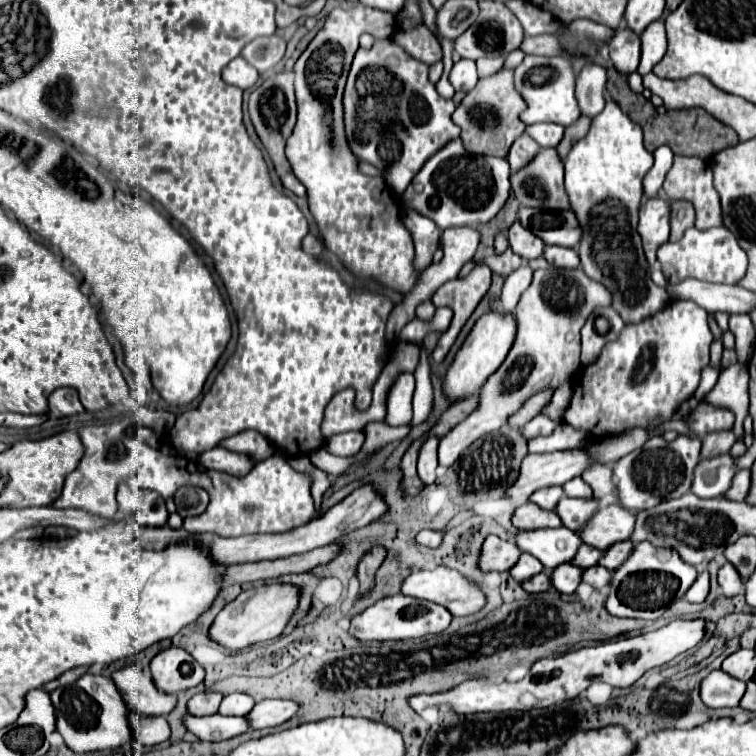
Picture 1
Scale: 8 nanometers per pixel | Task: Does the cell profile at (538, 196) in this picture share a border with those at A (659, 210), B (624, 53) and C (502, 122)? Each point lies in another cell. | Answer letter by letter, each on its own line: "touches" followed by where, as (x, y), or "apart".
A: apart
B: apart
C: apart

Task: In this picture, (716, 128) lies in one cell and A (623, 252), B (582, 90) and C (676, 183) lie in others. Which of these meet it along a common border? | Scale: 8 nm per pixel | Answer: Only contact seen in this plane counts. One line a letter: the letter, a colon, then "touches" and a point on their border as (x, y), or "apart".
A: touches (633, 121)
B: touches (605, 82)
C: touches (692, 156)

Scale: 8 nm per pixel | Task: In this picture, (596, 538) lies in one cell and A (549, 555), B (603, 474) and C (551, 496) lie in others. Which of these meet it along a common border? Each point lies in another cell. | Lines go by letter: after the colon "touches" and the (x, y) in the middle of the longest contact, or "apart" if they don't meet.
A: touches (579, 537)
B: touches (608, 504)
C: apart

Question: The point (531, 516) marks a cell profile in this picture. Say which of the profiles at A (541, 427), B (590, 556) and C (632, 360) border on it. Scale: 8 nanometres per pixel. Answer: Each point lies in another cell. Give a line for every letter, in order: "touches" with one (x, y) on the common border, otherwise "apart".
A: apart
B: apart
C: apart

